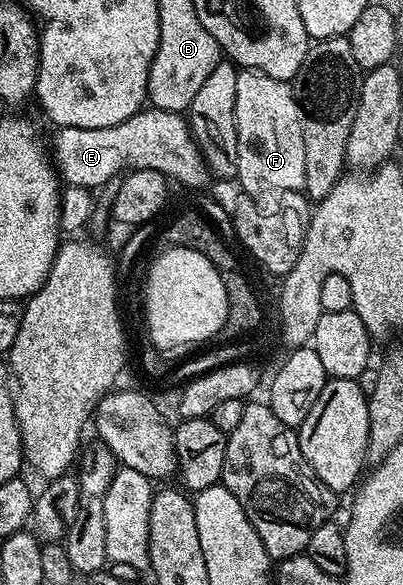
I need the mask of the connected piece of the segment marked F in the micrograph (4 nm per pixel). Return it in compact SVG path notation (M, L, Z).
M244 69L238 77L236 94L236 132L238 133L238 153L236 154L236 179L239 190L259 203L265 209L277 206L276 199L287 191L303 192L306 181L306 145L302 141L305 116L302 104L292 90L291 82L275 79L261 71Z

